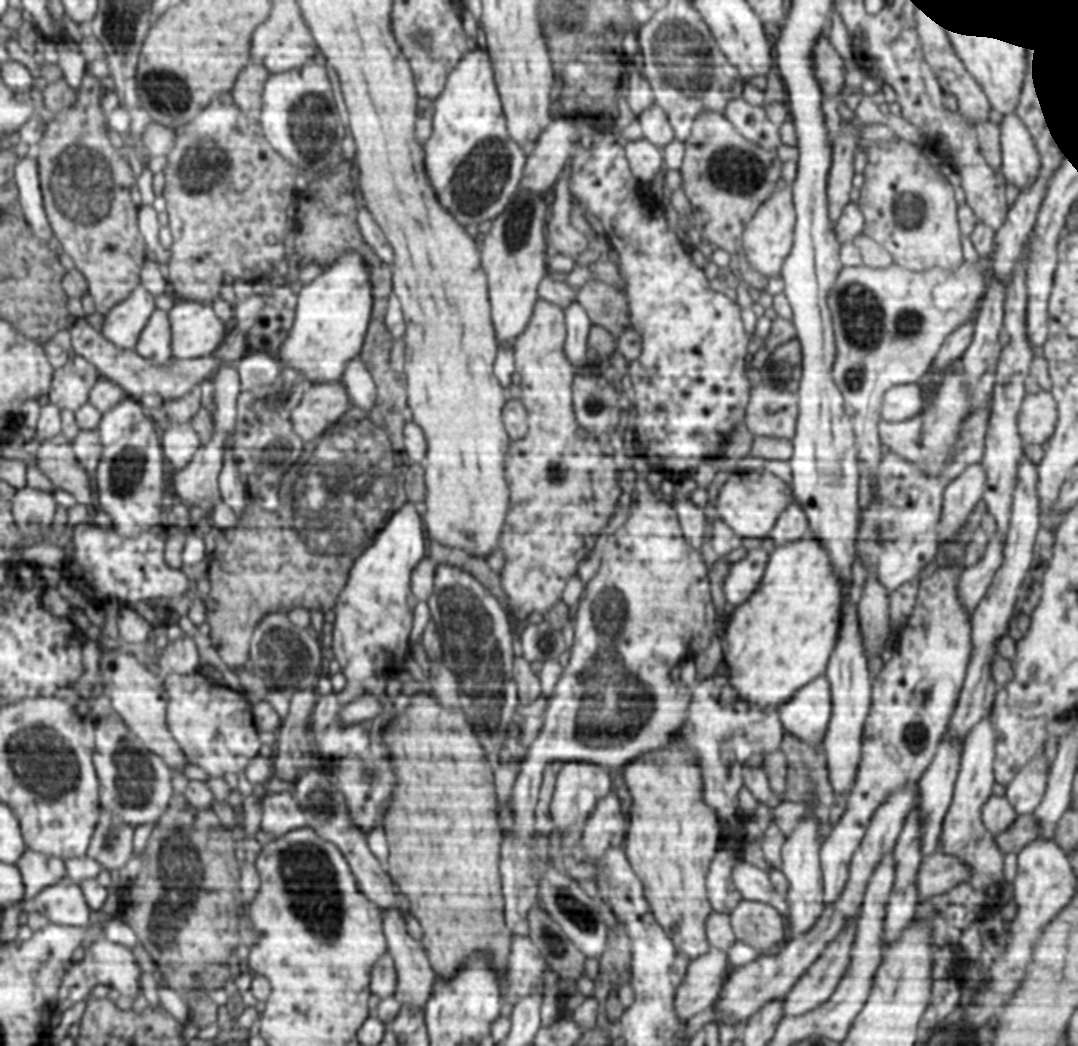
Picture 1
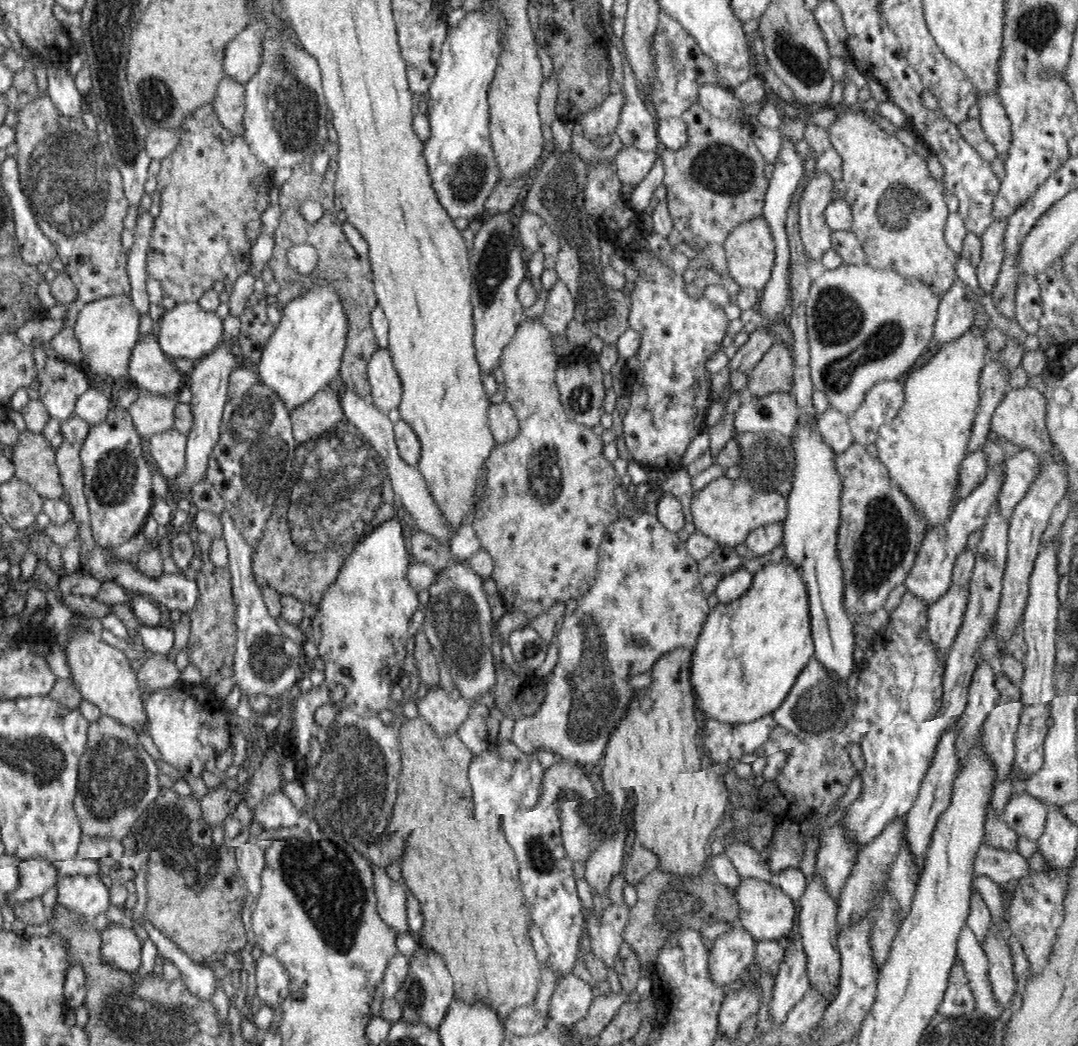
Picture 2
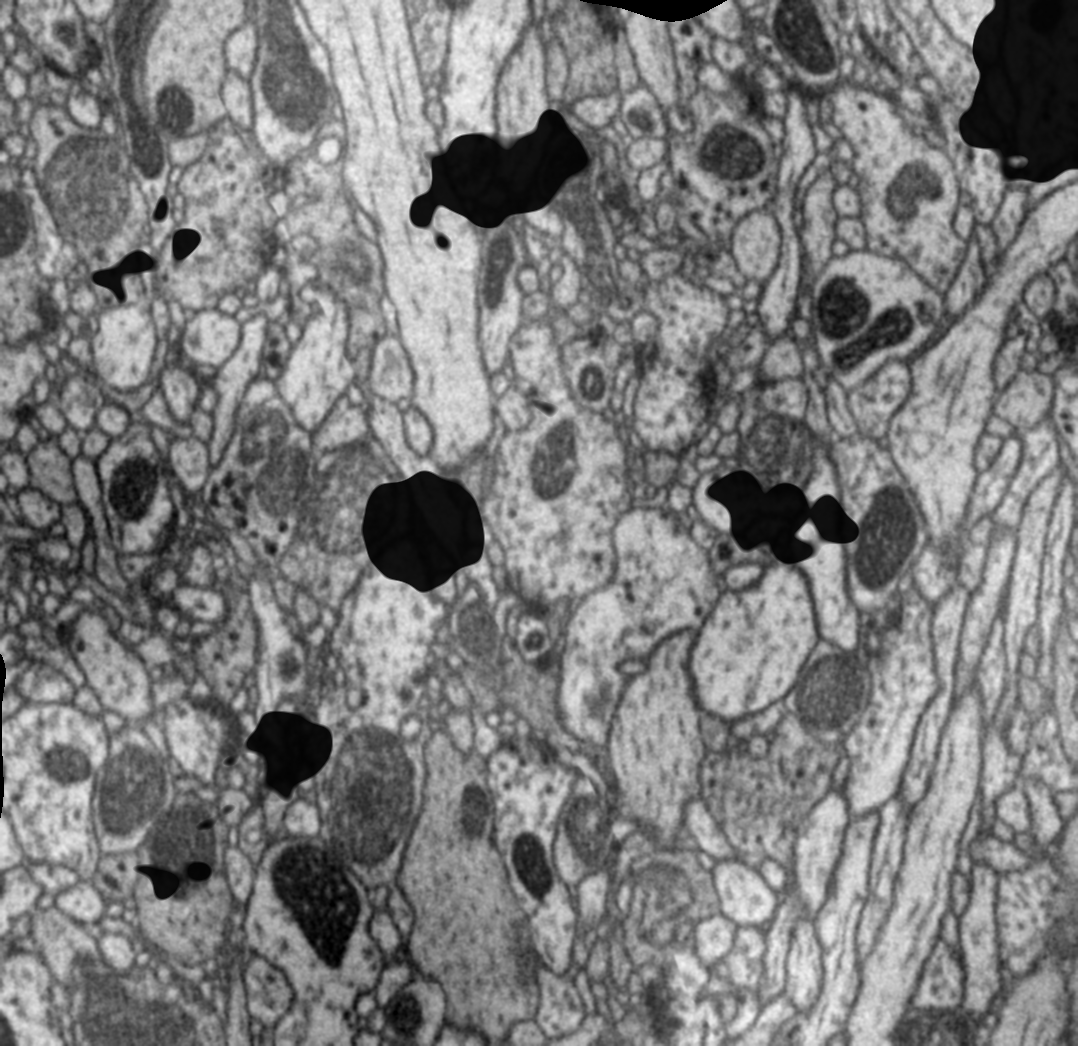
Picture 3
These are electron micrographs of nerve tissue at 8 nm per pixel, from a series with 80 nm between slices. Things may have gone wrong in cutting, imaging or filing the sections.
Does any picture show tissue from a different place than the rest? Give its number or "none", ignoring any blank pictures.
none

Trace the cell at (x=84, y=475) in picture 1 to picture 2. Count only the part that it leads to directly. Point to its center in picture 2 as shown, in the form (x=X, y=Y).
(x=33, y=458)

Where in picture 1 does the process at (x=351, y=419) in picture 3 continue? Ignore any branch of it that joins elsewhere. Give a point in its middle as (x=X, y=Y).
(x=324, y=404)

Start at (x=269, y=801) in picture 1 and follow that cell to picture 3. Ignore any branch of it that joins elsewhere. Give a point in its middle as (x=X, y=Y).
(x=302, y=819)

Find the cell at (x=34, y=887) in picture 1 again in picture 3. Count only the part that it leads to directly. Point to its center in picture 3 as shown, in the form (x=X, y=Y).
(x=20, y=894)

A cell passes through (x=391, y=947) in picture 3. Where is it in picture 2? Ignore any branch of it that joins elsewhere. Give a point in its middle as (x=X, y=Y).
(x=392, y=900)

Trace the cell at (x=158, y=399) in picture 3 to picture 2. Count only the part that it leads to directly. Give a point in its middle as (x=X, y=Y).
(x=154, y=415)

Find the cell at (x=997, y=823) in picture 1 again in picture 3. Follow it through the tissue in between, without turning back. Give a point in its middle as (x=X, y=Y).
(x=1014, y=808)

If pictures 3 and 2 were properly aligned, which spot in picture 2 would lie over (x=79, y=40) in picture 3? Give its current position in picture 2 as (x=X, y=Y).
(x=60, y=32)

